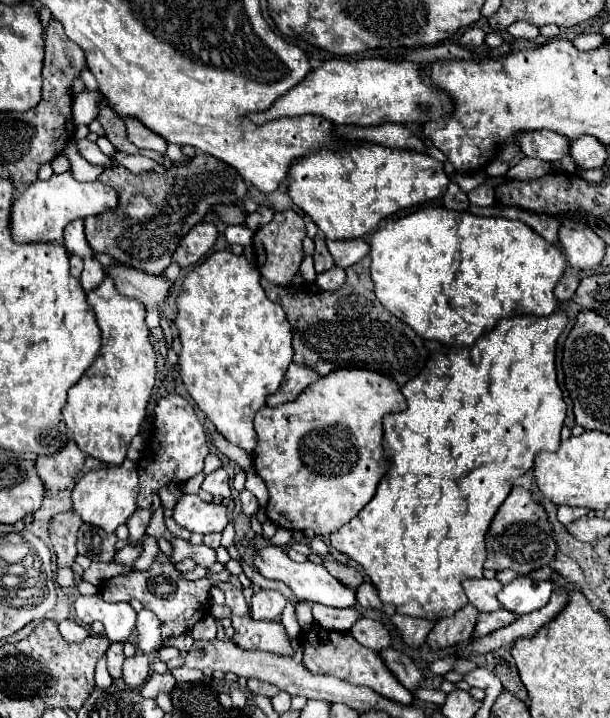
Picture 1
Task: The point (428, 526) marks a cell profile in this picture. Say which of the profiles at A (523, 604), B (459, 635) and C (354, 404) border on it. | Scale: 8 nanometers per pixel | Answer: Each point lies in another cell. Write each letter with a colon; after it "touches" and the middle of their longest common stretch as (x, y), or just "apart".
A: apart
B: touches (452, 613)
C: touches (383, 455)

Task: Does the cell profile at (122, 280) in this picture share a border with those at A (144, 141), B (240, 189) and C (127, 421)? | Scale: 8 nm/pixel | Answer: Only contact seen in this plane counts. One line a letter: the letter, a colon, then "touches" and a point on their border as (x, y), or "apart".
A: apart
B: touches (139, 270)
C: touches (125, 294)

